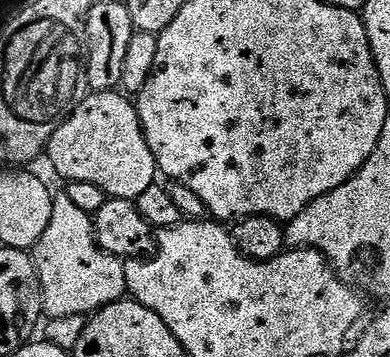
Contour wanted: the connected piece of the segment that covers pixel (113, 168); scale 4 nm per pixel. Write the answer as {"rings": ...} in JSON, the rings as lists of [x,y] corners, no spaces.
{"rings":[[[93,91],[88,95],[90,97],[82,96],[74,104],[73,112],[49,140],[47,158],[49,157],[50,163],[53,164],[54,171],[69,181],[82,181],[85,185],[94,185],[95,188],[102,189],[109,197],[136,202],[137,197],[143,195],[147,187],[154,185],[159,177],[157,161],[145,138],[137,106],[121,91],[108,93]]]}

